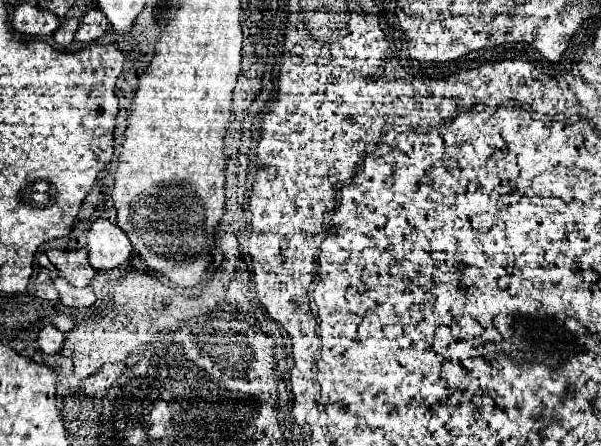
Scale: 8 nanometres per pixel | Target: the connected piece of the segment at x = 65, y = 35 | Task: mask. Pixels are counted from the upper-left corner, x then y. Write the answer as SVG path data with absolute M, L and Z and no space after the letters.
M68 18L56 32L54 32L54 40L60 46L68 46L74 40L74 32L78 28L78 20L76 18Z

